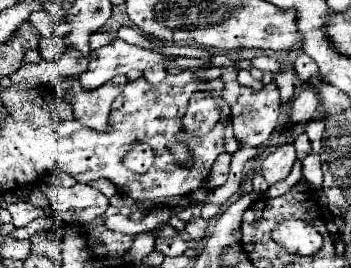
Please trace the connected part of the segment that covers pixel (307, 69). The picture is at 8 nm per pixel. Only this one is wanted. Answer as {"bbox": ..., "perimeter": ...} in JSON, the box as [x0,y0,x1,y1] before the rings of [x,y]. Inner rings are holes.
{"bbox":[293,53,317,83],"perimeter":[[[307,53],[297,55],[297,59],[295,59],[293,65],[295,65],[295,73],[297,73],[297,77],[299,77],[301,83],[307,83],[317,73],[317,63]]]}

